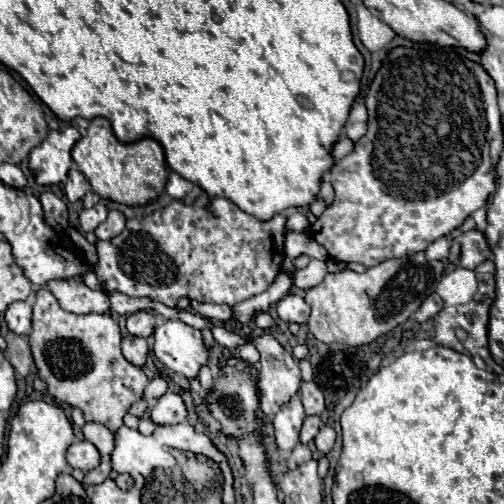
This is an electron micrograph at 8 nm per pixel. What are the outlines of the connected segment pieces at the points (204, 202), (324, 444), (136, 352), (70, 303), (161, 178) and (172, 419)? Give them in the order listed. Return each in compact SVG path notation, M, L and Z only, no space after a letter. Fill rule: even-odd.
M201 194L193 204L173 200L161 212L155 212L143 220L127 220L125 230L107 240L97 242L99 264L93 268L97 278L105 282L107 290L119 290L127 296L151 296L167 306L175 306L179 298L189 296L197 302L213 304L239 304L261 292L265 292L281 270L285 260L285 214L275 214L271 220L261 222L243 210L239 210L227 198L211 198Z
M323 426L323 428L319 430L319 434L315 436L315 446L317 446L317 450L325 456L325 454L331 452L333 444L335 444L335 430L333 430L331 426Z
M125 336L123 338L123 356L133 362L135 366L143 366L147 360L149 348L147 348L147 340L139 338L139 336Z
M79 276L67 280L49 280L47 288L59 300L61 308L73 314L107 314L111 308L107 294L87 288Z
M93 118L87 130L73 152L73 160L79 164L81 172L89 180L91 188L107 200L125 204L125 206L145 206L147 202L157 200L165 194L165 184L169 168L165 162L165 152L155 138L141 138L137 142L123 144L113 134L113 128L107 118Z
M177 392L163 394L151 410L151 420L159 426L163 424L179 424L187 418L187 408L183 398Z

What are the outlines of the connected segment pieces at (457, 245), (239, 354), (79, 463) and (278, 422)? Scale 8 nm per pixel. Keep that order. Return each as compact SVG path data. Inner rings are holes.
M471 230L471 232L463 232L453 238L453 244L449 250L451 264L475 270L487 258L491 258L491 250L485 242L483 232Z
M241 344L241 346L235 346L231 350L231 358L247 360L247 364L257 364L259 362L259 352L253 344Z
M75 440L67 450L67 462L71 468L89 472L91 468L99 466L99 450L87 440Z
M293 396L273 418L275 444L279 450L293 450L299 442L299 430L303 424L305 412L299 396Z

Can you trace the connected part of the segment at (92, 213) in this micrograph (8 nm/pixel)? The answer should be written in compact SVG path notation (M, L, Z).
M101 202L95 204L93 208L81 210L81 214L79 214L79 222L85 232L93 232L99 224L103 224L103 220L107 220L107 208Z

